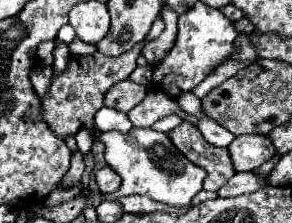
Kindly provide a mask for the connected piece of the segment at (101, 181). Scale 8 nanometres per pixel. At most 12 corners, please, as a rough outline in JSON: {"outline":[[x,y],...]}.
{"outline":[[110,167],[96,171],[100,193],[114,193],[120,177]]}

